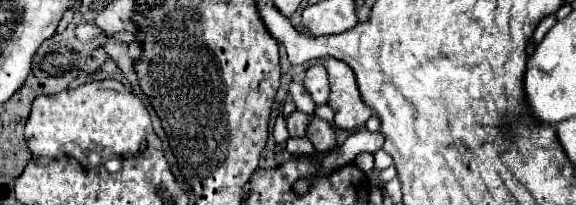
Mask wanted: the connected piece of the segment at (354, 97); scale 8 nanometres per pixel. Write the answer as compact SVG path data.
M326 58L324 66L330 76L328 104L336 114L334 124L342 130L354 130L364 126L366 120L372 116L372 108L366 106L360 96L354 70L334 58Z

